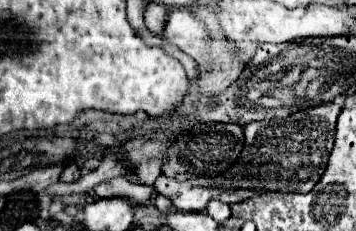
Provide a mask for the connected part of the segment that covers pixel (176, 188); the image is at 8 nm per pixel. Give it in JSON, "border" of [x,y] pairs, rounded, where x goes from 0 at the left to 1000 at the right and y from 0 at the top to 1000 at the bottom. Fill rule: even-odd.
{"border":[[[927,442],[843,476],[809,511],[702,528],[702,545],[685,545],[691,615],[680,675],[652,736],[590,779],[500,788],[494,771],[449,762],[433,788],[433,814],[444,840],[478,857],[489,909],[500,918],[567,918],[596,857],[618,857],[635,883],[663,883],[747,831],[871,831],[916,736],[921,667],[938,632],[949,494],[955,459]]]}

